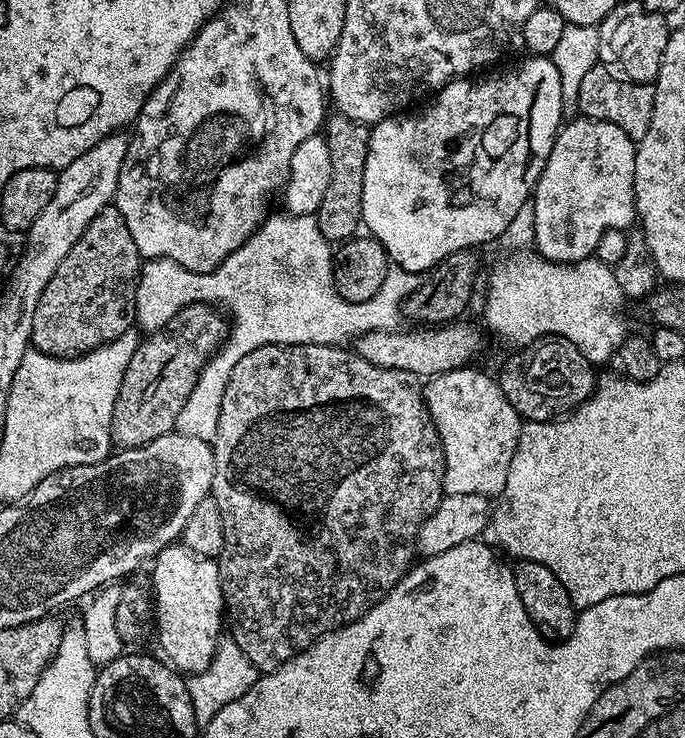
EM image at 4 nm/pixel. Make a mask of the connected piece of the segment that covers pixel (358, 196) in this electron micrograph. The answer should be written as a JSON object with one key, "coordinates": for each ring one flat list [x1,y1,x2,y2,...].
{"coordinates":[[339,114,329,115,323,125,322,135,329,146,329,186,326,187,320,208,315,212,314,228,328,240,343,242,353,239,361,227,362,182,366,174,369,131,369,125]]}

